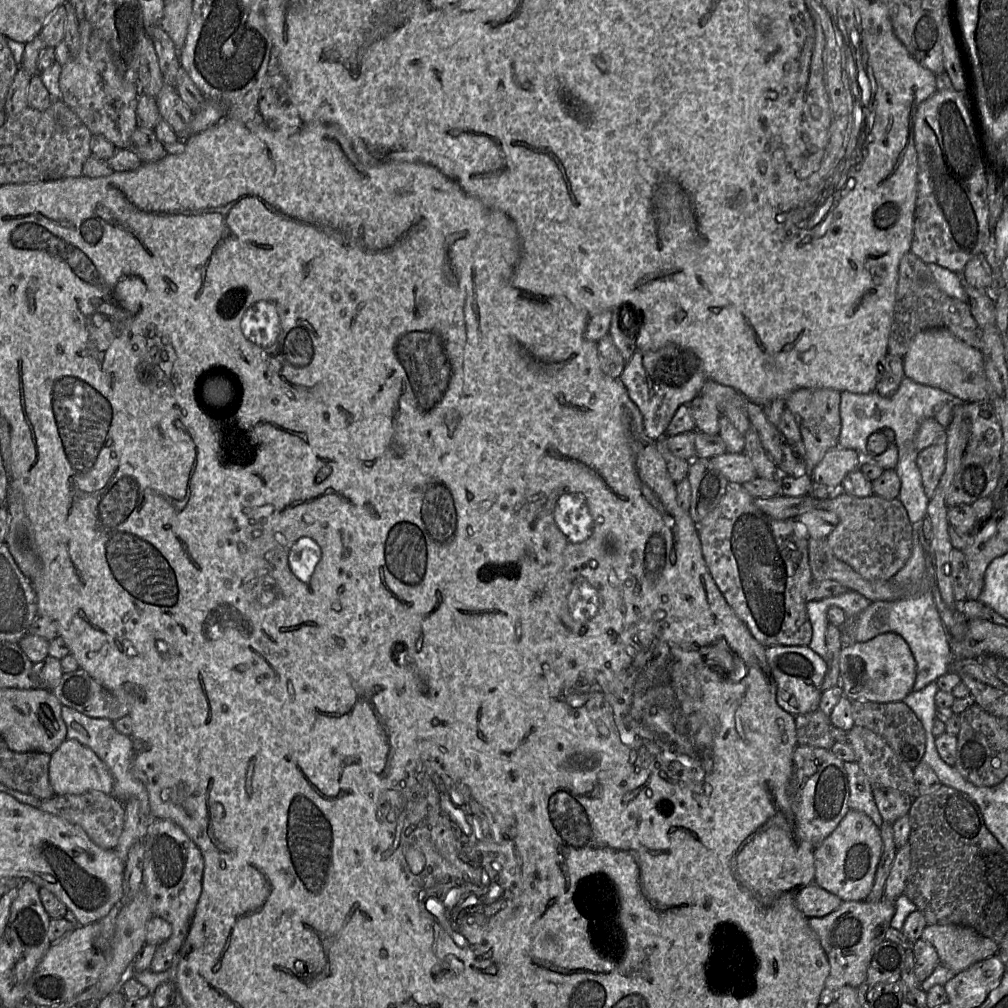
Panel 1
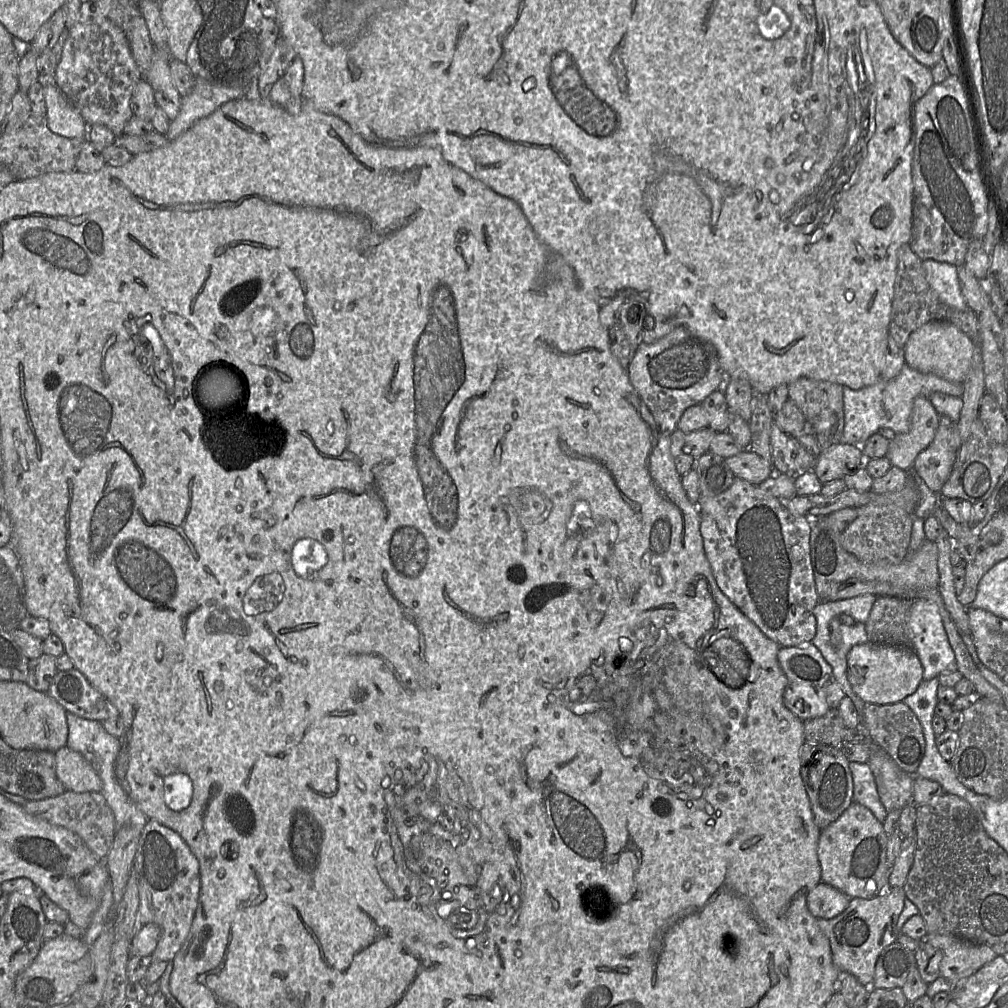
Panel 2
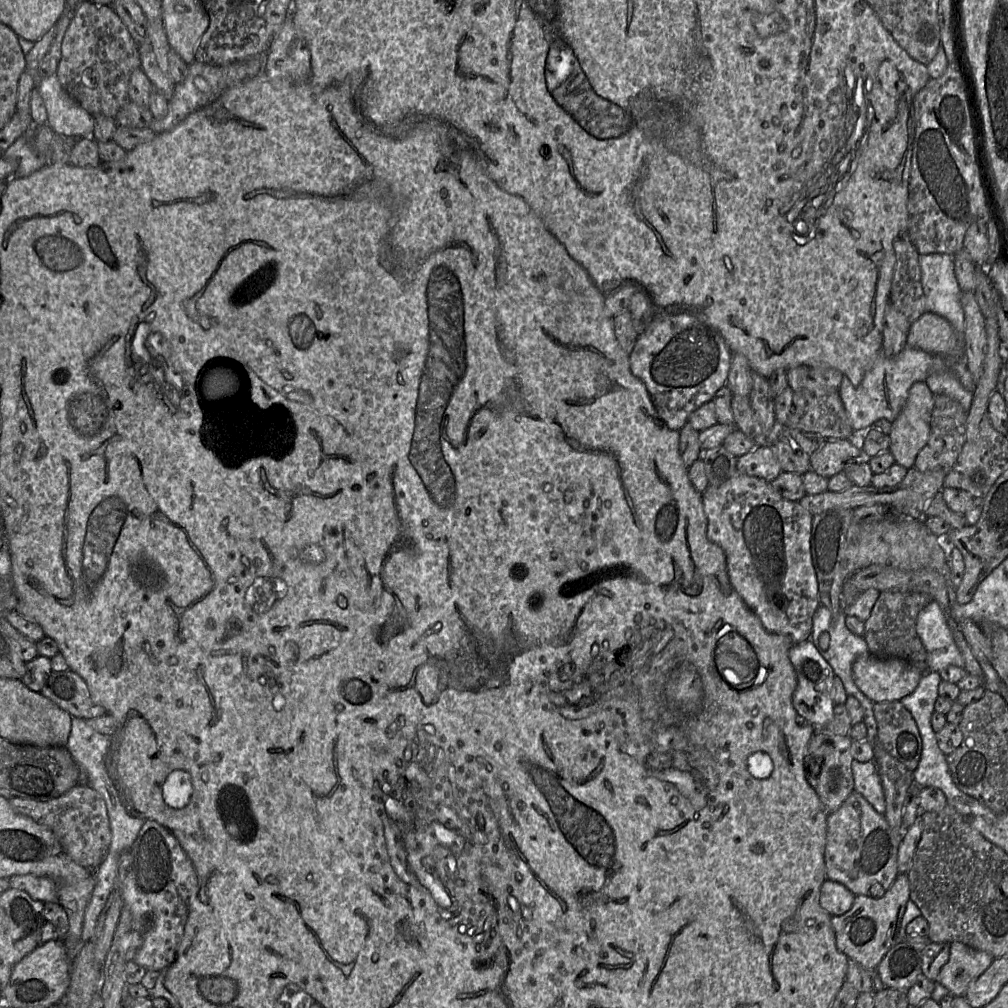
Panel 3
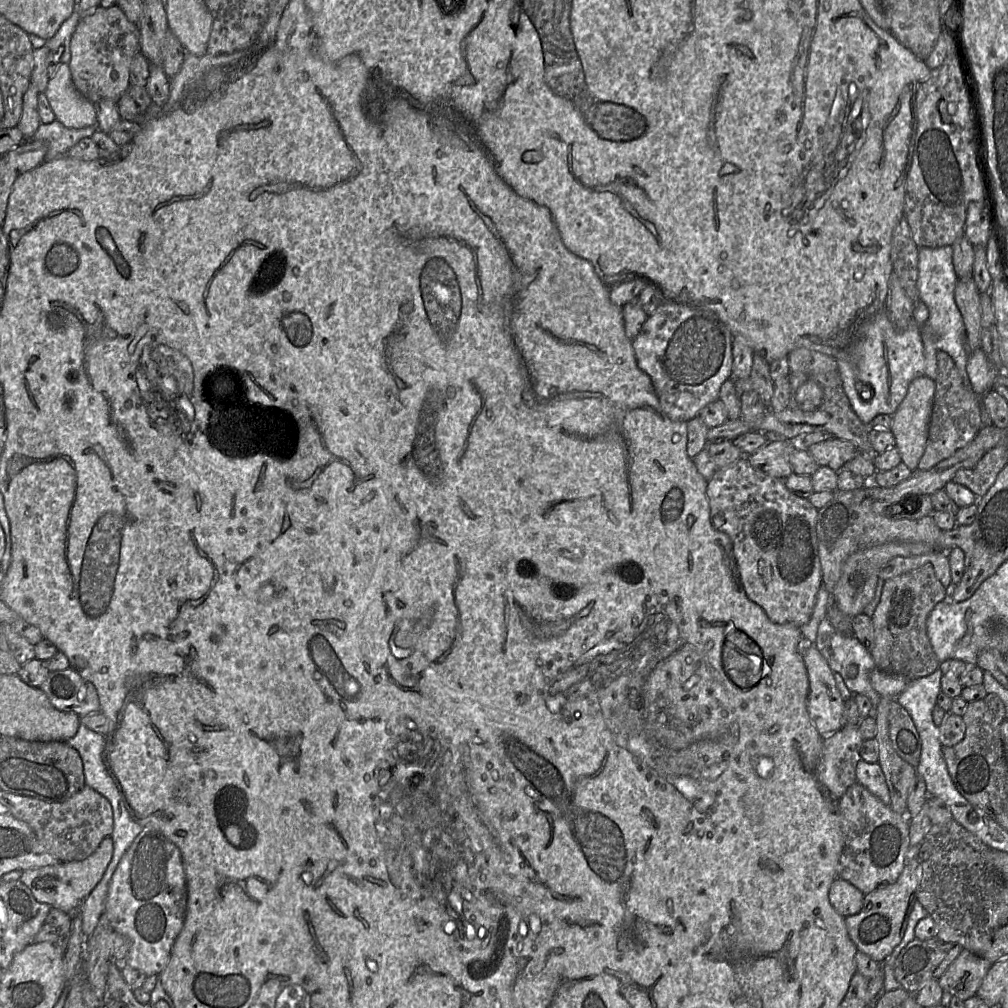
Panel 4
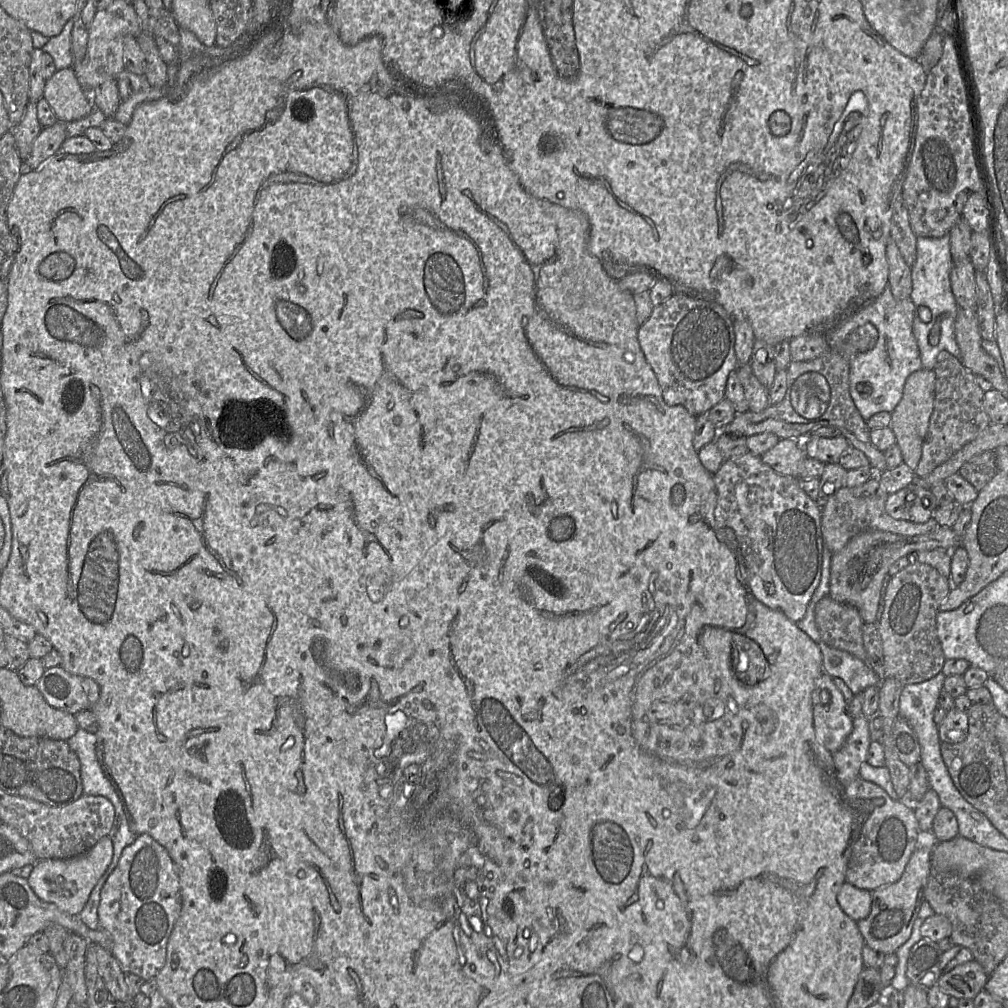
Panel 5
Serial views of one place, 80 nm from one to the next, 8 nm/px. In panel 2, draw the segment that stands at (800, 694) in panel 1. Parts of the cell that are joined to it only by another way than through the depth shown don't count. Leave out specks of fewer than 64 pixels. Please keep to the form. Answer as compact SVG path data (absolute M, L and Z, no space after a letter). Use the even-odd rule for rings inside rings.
M810 642L800 646L781 647L777 659L787 677L784 705L803 721L824 716L830 709L827 704L827 688L834 678L832 667L821 652Z

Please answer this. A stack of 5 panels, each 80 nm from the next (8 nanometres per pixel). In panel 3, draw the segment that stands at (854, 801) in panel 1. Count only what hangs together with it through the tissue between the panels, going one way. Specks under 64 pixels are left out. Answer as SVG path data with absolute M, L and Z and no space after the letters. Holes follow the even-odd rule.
M854 759L852 773L854 791L860 793L878 813L885 814L885 795L876 763L874 761L859 762Z

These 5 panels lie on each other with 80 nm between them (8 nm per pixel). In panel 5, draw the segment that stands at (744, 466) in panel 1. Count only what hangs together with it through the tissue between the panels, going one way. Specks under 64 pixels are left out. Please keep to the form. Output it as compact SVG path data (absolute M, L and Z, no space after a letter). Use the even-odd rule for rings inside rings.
M788 438L780 439L774 447L761 455L761 460L779 474L799 478L800 463L806 457L806 452L797 446L797 442Z

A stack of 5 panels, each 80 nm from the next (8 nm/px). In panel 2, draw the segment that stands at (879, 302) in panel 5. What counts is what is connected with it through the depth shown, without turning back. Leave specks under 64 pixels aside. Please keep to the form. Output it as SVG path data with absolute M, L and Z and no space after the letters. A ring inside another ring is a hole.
M905 363L893 379L882 379L859 390L843 386L844 432L841 442L861 446L883 427L892 429L896 434L909 432L914 399L920 395L929 397L935 392L962 397L964 385L947 381L934 374L919 372Z

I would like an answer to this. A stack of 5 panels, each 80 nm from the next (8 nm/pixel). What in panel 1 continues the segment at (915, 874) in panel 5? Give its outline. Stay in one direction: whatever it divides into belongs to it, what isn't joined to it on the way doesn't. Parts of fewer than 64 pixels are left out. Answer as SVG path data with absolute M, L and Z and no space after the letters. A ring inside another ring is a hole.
M886 899L843 901L838 909L824 917L808 918L809 925L818 935L830 964L830 973L825 982L827 997L831 998L832 994L845 985L857 988L866 981L873 949L879 941L886 940L884 933L891 927L895 912L895 901Z

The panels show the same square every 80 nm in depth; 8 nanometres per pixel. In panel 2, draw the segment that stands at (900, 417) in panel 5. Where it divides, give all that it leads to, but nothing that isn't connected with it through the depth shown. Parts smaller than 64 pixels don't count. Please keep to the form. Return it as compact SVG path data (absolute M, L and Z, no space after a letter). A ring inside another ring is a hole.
M917 396L913 403L909 432L896 434L889 443L886 457L892 466L913 471L917 455L933 441L938 425L939 414L929 397Z

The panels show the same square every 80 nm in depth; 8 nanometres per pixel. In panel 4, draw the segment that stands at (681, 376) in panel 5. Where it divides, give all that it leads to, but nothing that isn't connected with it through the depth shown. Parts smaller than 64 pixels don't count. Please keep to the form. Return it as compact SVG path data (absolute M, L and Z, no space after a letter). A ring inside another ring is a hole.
M664 300L658 306L658 308L651 315L648 316L647 320L642 326L640 333L635 337L635 339L633 339L633 348L638 367L650 377L653 387L655 389L655 393L659 399L661 408L671 420L688 422L689 420L696 417L699 411L706 405L718 400L722 384L732 375L732 341L733 333L727 327L727 325L724 324L715 313L703 308L693 307L669 300Z

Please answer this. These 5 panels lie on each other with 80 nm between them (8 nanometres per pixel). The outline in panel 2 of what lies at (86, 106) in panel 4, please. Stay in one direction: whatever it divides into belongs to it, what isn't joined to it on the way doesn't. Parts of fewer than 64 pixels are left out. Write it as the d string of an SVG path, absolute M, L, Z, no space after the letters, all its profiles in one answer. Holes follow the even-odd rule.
M57 85L43 86L49 129L67 138L87 137L89 126Z

